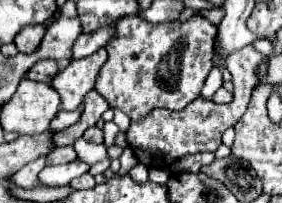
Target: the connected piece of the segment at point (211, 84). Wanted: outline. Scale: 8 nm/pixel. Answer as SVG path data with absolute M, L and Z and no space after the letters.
M212 69L210 71L210 75L208 75L208 79L206 79L206 83L204 83L204 89L202 89L202 97L212 97L218 89L222 87L222 71L220 69Z

